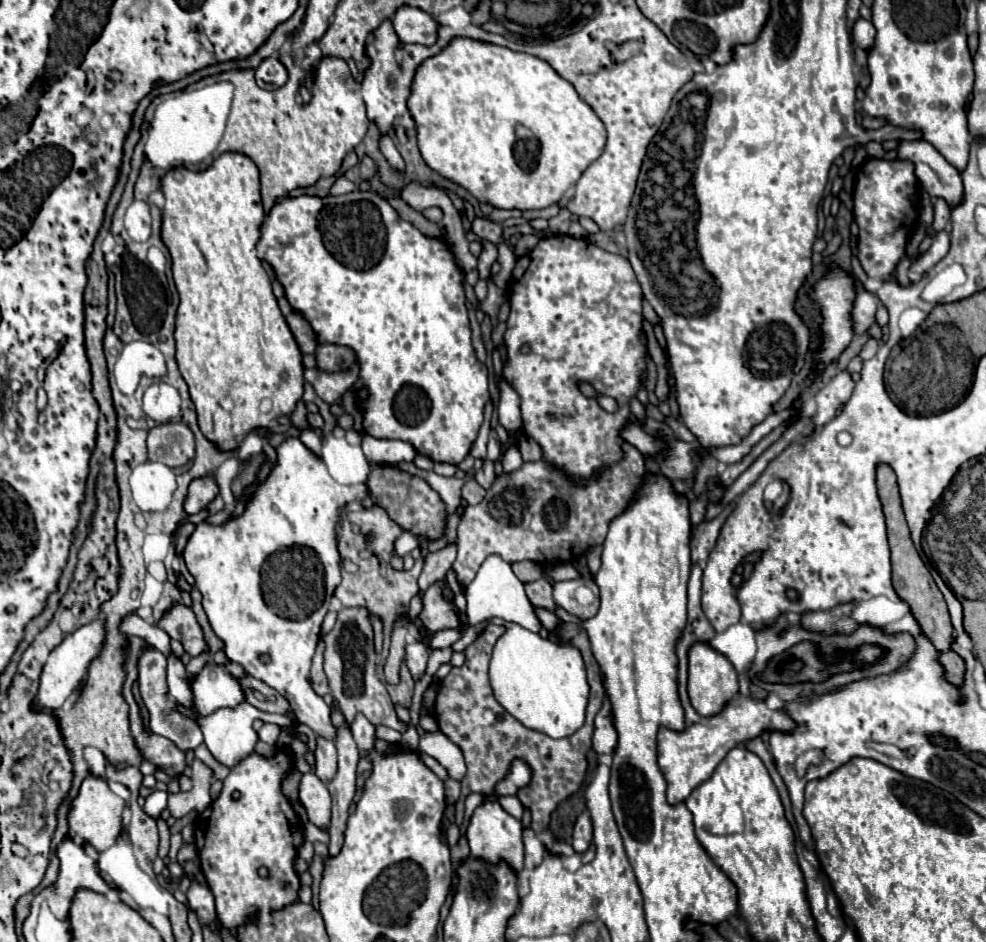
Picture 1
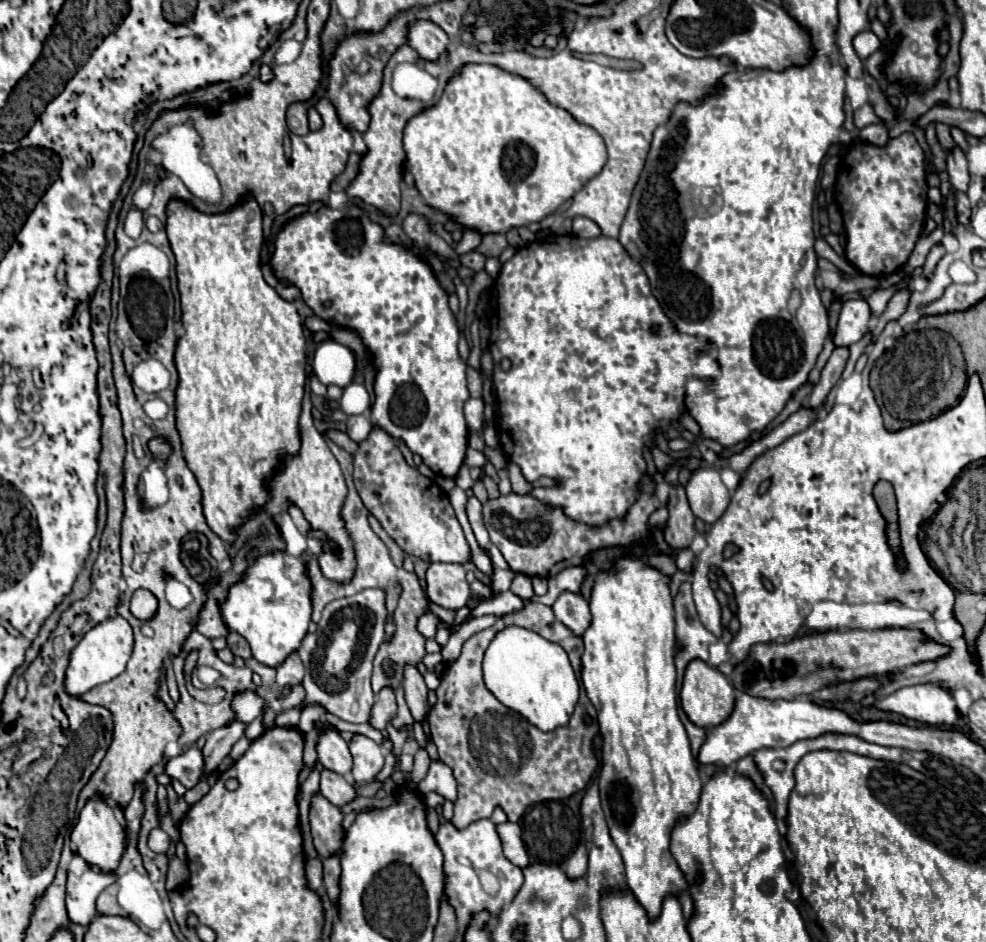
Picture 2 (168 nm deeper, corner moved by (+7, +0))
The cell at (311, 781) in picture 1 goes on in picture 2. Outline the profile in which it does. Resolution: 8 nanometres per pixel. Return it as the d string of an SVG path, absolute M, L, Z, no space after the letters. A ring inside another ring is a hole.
M314 795L310 807L310 827L314 837L314 847L322 859L340 855L344 843L344 827L342 827L342 811L334 807L322 795Z

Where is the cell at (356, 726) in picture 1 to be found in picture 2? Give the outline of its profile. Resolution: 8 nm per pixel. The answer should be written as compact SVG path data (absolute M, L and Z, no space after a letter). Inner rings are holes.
M354 735L350 741L350 753L354 757L354 783L358 787L370 785L384 767L384 755L380 745L376 745L366 735Z

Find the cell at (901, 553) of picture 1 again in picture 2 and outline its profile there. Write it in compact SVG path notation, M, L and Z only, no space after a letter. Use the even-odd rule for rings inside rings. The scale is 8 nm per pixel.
M878 481L874 487L874 499L880 507L880 513L884 515L884 519L888 521L888 537L890 537L890 545L894 549L898 549L898 525L896 525L896 497L894 497L894 489L888 481Z

